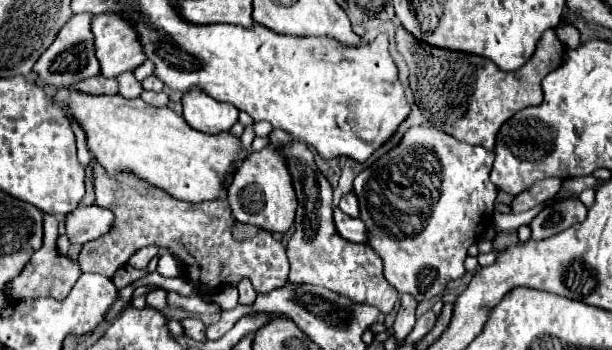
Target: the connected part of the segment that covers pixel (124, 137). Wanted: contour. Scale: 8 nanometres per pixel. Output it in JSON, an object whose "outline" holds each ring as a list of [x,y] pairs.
{"outline":[[[61,89],[59,95],[55,97],[61,107],[71,111],[75,119],[81,123],[81,127],[87,133],[87,145],[93,157],[107,169],[107,173],[115,175],[117,171],[127,171],[143,179],[145,183],[151,183],[153,187],[159,187],[167,191],[169,195],[175,195],[175,199],[187,199],[187,201],[203,201],[207,199],[227,199],[227,189],[225,189],[225,179],[235,173],[239,167],[239,161],[245,161],[251,151],[247,151],[241,145],[241,139],[231,135],[231,133],[217,133],[217,135],[207,135],[191,129],[181,115],[177,115],[169,107],[153,107],[147,105],[143,99],[125,99],[121,95],[83,95],[79,91],[71,89]]]}

